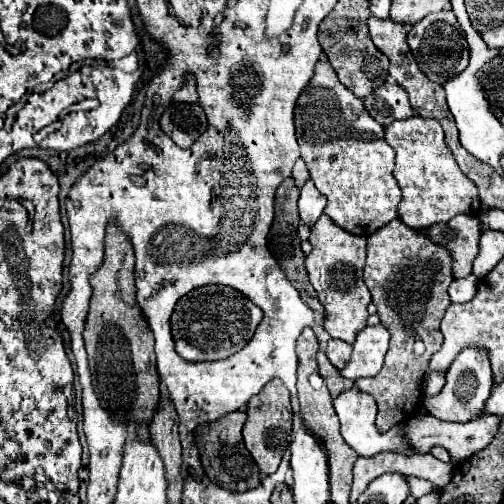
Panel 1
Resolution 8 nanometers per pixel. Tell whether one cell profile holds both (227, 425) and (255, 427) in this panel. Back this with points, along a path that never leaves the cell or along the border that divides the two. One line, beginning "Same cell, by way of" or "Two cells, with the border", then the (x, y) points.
Two cells, with the border (245, 411), (247, 420), (243, 427), (243, 439), (248, 452), (252, 455), (253, 461), (256, 461), (262, 476)

